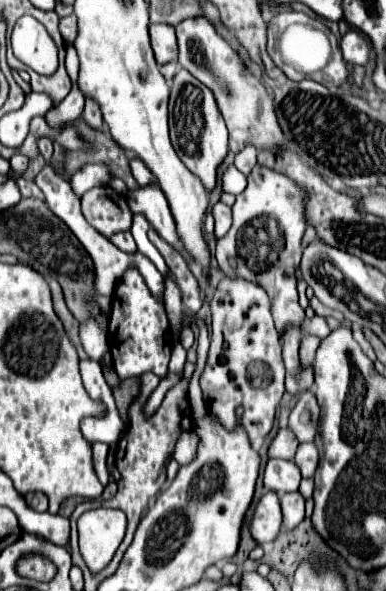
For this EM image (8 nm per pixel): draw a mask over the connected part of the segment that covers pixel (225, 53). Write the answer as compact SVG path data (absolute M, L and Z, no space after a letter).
M207 17L185 19L175 27L175 31L179 43L179 65L213 91L229 129L229 149L239 153L247 143L253 143L257 149L279 151L285 143L275 119L273 99L265 85L247 71L237 51L213 29Z

